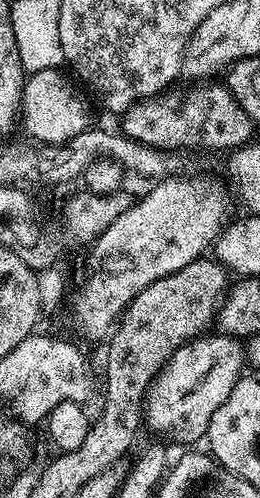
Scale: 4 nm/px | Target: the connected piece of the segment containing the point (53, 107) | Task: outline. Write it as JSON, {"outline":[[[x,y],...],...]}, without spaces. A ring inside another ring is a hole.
{"outline":[[[60,68],[34,70],[25,80],[21,119],[36,142],[49,145],[63,145],[92,126],[90,98],[86,92]]]}

